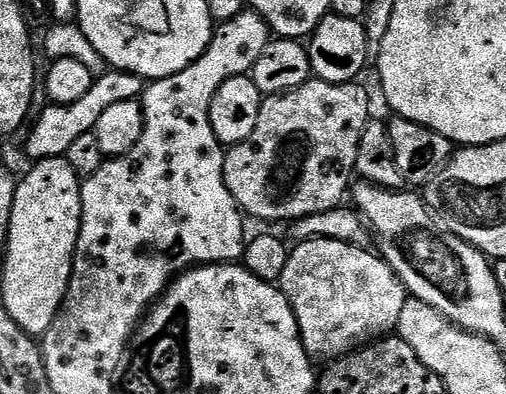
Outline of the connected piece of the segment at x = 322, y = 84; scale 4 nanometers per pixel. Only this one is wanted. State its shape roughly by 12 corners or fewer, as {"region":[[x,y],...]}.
{"region":[[359,82],[264,99],[223,157],[248,217],[344,203],[373,116]]}

